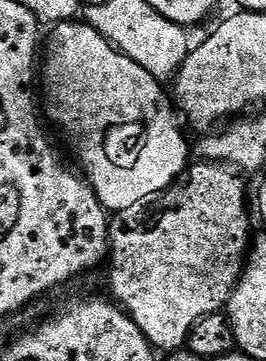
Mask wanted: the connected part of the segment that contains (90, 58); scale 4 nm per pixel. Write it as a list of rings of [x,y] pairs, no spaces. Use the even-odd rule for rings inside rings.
[[[81,19],[64,20],[61,24],[53,25],[49,31],[50,41],[47,44],[45,41],[44,63],[40,68],[40,88],[46,91],[44,112],[62,127],[63,134],[74,143],[78,151],[77,167],[90,183],[102,207],[110,214],[126,212],[165,188],[173,189],[187,171],[192,157],[190,144],[181,126],[174,121],[173,107],[160,109],[158,116],[146,116],[157,106],[163,85],[148,74],[144,66],[132,62],[132,58],[119,52],[91,24]]]

